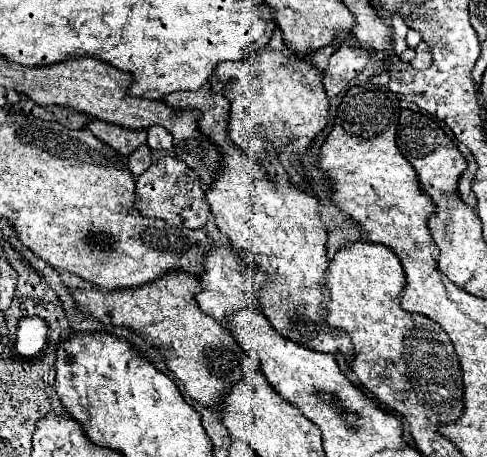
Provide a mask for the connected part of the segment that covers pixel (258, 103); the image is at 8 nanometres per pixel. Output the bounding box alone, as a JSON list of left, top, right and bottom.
[214,26,328,188]

